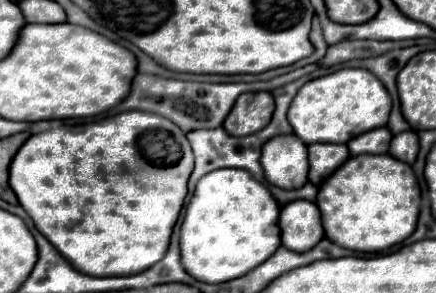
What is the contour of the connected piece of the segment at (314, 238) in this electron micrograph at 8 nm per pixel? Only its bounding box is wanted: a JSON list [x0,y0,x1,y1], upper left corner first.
[281,200,323,252]

